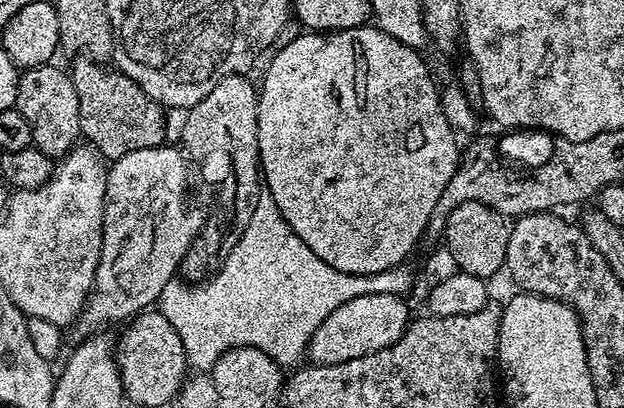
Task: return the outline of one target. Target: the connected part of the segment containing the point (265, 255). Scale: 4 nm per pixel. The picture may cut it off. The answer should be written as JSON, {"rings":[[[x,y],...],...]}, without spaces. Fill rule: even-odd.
{"rings":[[[267,188],[258,192],[258,204],[254,204],[254,212],[250,216],[250,224],[246,224],[246,232],[234,244],[230,256],[221,262],[218,269],[207,280],[199,284],[189,284],[184,280],[173,280],[162,288],[158,309],[166,320],[170,320],[174,332],[178,332],[178,340],[182,340],[182,348],[188,357],[189,367],[194,371],[211,371],[212,367],[228,350],[239,346],[249,346],[255,350],[266,352],[281,367],[288,368],[291,362],[299,363],[305,357],[314,332],[334,312],[334,308],[342,308],[350,300],[367,294],[399,294],[407,295],[412,286],[412,270],[408,264],[401,264],[383,270],[381,274],[347,274],[338,272],[338,268],[330,268],[326,260],[314,256],[310,248],[286,224],[282,212],[278,212],[278,204],[274,204],[274,196],[270,196]]]}

